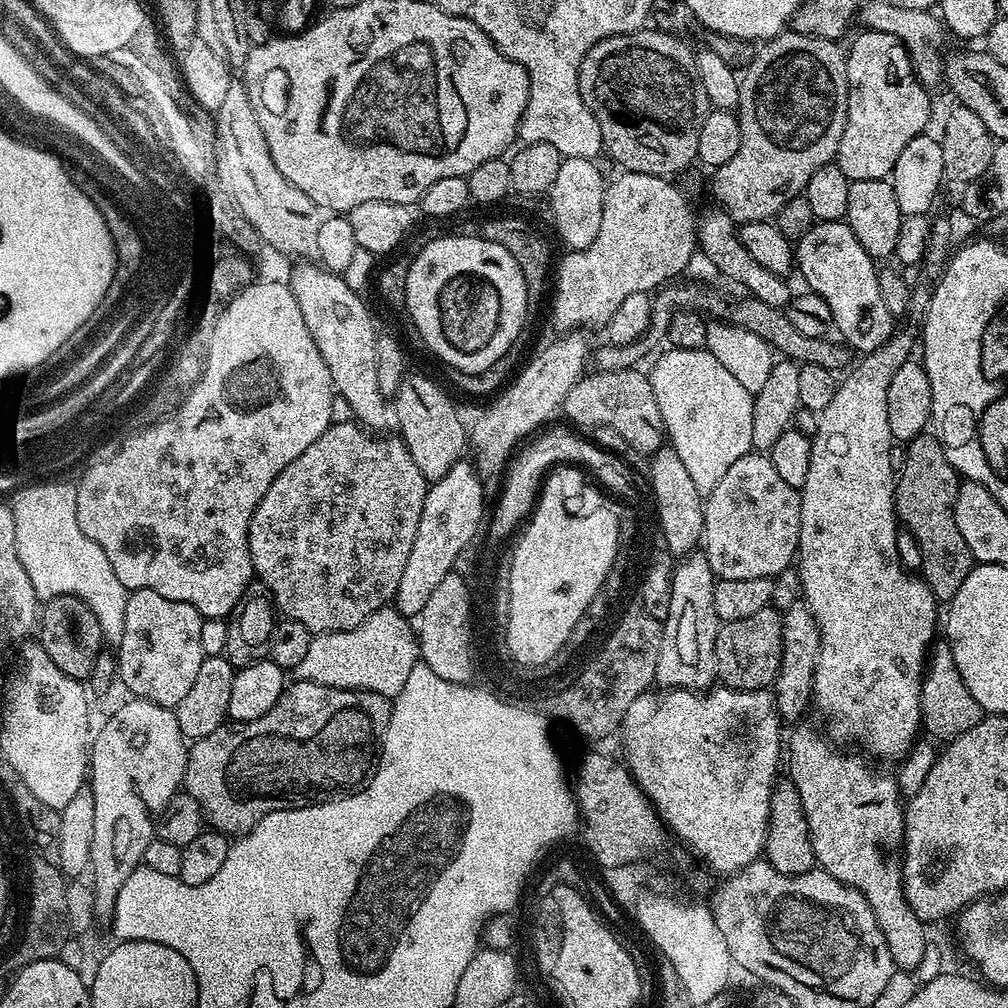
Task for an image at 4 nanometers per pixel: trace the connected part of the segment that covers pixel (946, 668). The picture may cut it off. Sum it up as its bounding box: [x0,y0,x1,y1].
[920,643,985,742]

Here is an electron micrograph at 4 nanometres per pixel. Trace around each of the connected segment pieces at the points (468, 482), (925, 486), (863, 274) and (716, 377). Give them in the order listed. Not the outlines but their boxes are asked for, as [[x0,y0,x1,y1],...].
[[394,458,486,618],[896,431,974,602],[794,220,894,354],[650,347,754,494]]

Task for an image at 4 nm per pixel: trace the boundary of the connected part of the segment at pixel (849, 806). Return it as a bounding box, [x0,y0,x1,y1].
[786,724,930,970]

